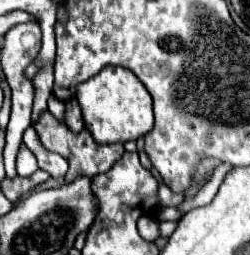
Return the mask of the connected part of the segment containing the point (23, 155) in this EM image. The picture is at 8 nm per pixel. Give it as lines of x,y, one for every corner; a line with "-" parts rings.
21,144
19,152
17,152
17,172
19,172
19,176
31,176
35,170
37,170
35,154
25,144

